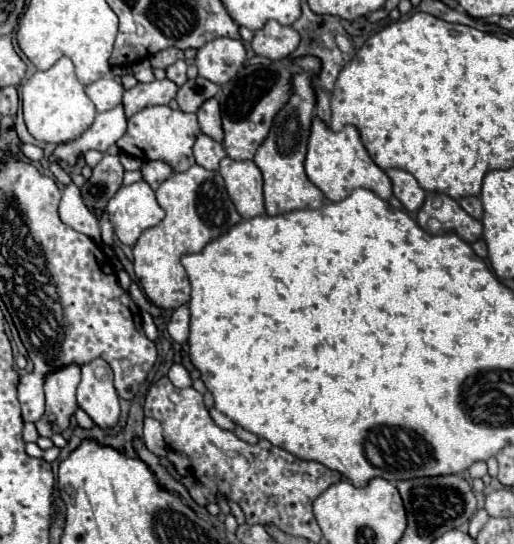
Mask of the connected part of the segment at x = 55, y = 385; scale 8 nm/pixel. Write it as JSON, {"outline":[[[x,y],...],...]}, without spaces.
{"outline":[[[68,365],[60,371],[54,371],[46,377],[44,391],[46,391],[46,413],[56,415],[56,423],[48,423],[42,417],[36,427],[42,437],[52,437],[54,433],[62,433],[70,425],[70,417],[76,413],[76,387],[80,383],[80,367]]]}

